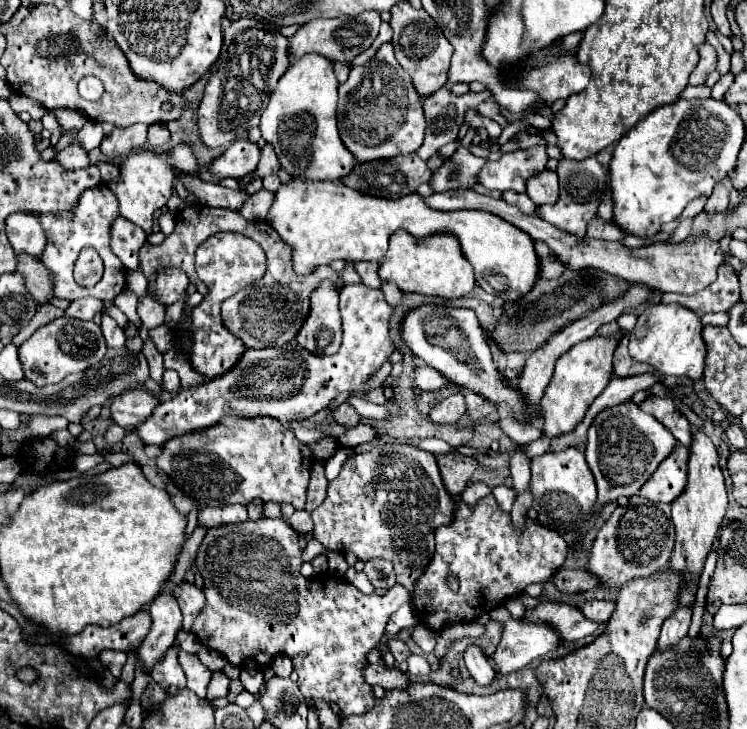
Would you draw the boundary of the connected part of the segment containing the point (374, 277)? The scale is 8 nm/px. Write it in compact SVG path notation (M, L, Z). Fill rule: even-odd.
M356 262L354 264L354 268L360 274L364 286L368 286L368 288L380 288L382 280L378 276L378 266L380 266L378 262Z

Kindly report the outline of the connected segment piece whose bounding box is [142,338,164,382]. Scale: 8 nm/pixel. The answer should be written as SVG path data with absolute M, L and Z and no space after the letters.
M150 338L144 343L142 353L145 355L150 368L150 378L152 378L154 382L162 382L164 360L162 360L162 354L154 348L154 344L152 344Z

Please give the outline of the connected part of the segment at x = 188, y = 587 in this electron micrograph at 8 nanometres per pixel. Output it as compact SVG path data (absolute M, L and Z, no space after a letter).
M186 582L186 584L180 584L178 586L178 592L174 592L174 598L178 600L178 606L184 614L184 630L190 632L190 626L192 622L196 620L200 608L204 606L204 594L200 588L196 588L196 584L192 582Z

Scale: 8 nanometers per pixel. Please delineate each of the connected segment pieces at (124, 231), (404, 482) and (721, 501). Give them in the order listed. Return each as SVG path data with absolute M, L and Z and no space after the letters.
M116 218L110 226L110 246L112 252L122 260L128 270L138 268L138 250L146 242L142 228L134 226L124 218Z
M402 442L390 444L390 480L384 478L384 482L378 482L382 476L382 466L380 466L382 454L384 454L384 450L376 446L368 452L354 454L344 462L338 478L328 484L326 500L322 502L322 506L318 506L312 512L312 520L314 520L312 536L326 550L334 550L334 552L342 552L342 554L354 552L356 556L360 556L360 560L368 560L374 556L390 560L394 564L396 582L412 592L412 584L422 574L422 570L428 566L428 562L432 560L434 530L438 526L450 522L454 502L442 484L442 478L440 478L438 466L436 466L436 458L430 452L418 450L418 448L414 448L410 444L402 444Z
M694 432L692 444L690 444L690 460L688 460L688 482L686 482L684 494L672 502L672 520L676 526L676 546L674 546L672 558L670 558L670 570L678 570L686 578L686 582L682 584L680 596L678 596L680 606L694 604L694 594L696 594L694 580L700 576L700 572L704 568L704 560L710 552L710 546L716 540L716 532L724 524L726 506L728 506L728 496L726 496L724 476L722 476L722 470L718 464L716 446L712 444L712 440L706 434Z

